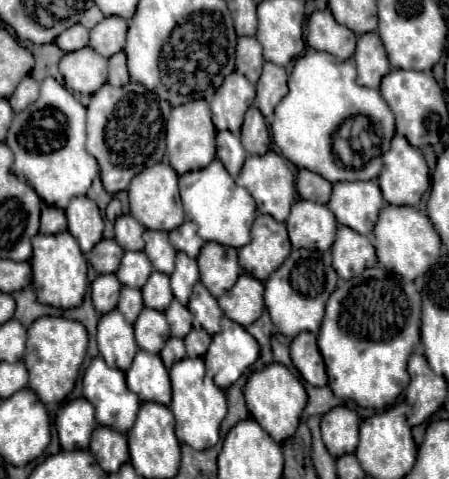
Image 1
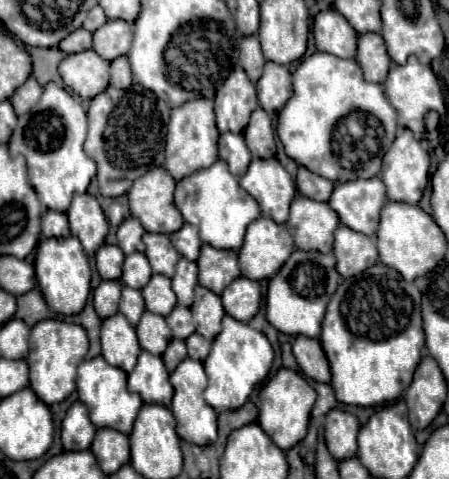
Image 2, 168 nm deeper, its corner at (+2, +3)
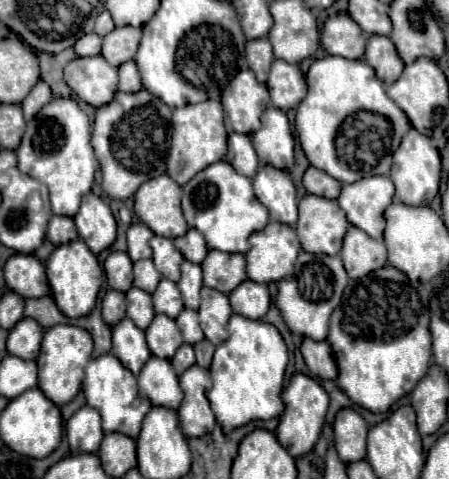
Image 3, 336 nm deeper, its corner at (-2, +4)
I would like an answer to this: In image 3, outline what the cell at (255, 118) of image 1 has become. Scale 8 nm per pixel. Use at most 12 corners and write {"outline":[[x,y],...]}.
{"outline":[[266,109],[252,143],[262,163],[294,167],[294,135],[282,109]]}

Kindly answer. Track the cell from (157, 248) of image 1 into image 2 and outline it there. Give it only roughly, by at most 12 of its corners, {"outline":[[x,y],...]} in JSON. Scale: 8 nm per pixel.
{"outline":[[146,232],[152,272],[172,278],[180,254],[168,234]]}

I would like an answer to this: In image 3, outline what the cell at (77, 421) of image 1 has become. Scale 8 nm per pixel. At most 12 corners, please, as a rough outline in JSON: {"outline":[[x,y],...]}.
{"outline":[[80,407],[66,423],[72,453],[96,453],[104,437],[98,409]]}

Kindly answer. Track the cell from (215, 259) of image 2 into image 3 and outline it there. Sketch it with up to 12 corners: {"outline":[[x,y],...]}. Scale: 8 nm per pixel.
{"outline":[[208,251],[204,285],[226,295],[246,281],[244,255]]}

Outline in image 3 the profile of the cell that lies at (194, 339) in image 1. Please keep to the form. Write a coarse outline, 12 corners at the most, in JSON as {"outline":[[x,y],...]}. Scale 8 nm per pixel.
{"outline":[[208,339],[194,345],[196,363],[208,369],[214,347]]}

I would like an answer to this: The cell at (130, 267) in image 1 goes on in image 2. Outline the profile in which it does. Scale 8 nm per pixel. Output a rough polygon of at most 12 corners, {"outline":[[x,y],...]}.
{"outline":[[126,256],[122,284],[140,290],[150,280],[148,258]]}

